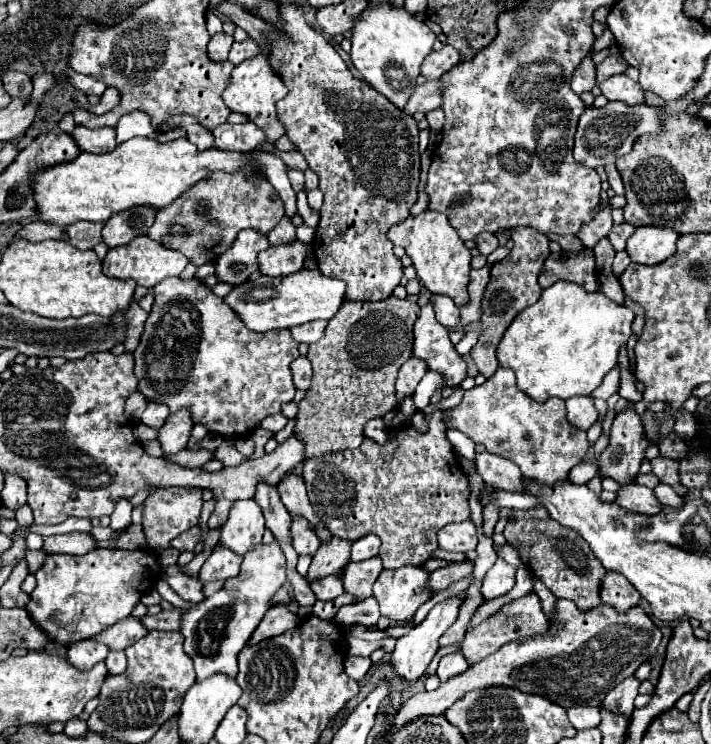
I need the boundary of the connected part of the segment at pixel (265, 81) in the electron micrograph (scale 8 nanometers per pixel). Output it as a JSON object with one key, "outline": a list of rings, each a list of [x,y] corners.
{"outline":[[[259,53],[257,57],[251,57],[251,59],[245,59],[243,63],[239,63],[235,69],[233,69],[233,77],[231,77],[231,83],[229,87],[225,89],[223,93],[223,101],[225,105],[235,111],[235,113],[243,113],[247,115],[247,119],[251,123],[255,123],[267,137],[269,143],[275,143],[279,137],[285,135],[285,127],[279,123],[279,117],[277,117],[277,109],[275,109],[275,103],[279,99],[283,99],[287,95],[287,87],[283,85],[283,81],[273,73],[273,69],[269,67],[267,63],[267,55],[265,53]]]}

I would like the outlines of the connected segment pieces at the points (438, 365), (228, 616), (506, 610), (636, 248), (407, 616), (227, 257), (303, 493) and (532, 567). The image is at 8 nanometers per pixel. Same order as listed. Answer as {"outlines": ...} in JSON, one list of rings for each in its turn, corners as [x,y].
{"outlines":[[[[431,303],[421,307],[421,315],[415,321],[413,357],[423,359],[429,371],[437,371],[445,377],[443,385],[431,397],[433,403],[441,401],[441,391],[445,387],[457,387],[467,377],[467,365],[449,341],[449,329],[437,323]]],[[[277,541],[271,545],[259,545],[243,559],[239,577],[225,581],[223,589],[215,595],[203,599],[201,603],[187,603],[183,601],[167,581],[155,581],[155,591],[175,607],[185,609],[181,633],[185,637],[183,649],[195,661],[197,681],[203,681],[215,673],[223,673],[227,677],[237,675],[237,655],[247,645],[251,633],[263,619],[269,609],[271,595],[285,583],[285,555]]],[[[529,593],[527,597],[521,597],[517,601],[511,601],[507,605],[503,605],[495,615],[491,615],[489,619],[485,619],[479,627],[471,629],[465,639],[459,643],[461,645],[461,653],[467,661],[471,663],[479,663],[481,659],[485,659],[487,655],[495,653],[499,647],[503,647],[509,641],[527,637],[527,635],[543,635],[549,627],[547,617],[541,611],[541,601],[535,593]]],[[[639,227],[627,241],[627,253],[631,261],[641,265],[657,265],[677,251],[677,239],[679,235],[673,229]]],[[[423,567],[383,569],[373,587],[381,615],[391,621],[411,621],[415,611],[431,599],[427,591],[427,571]]],[[[243,231],[237,235],[235,247],[215,261],[215,277],[221,283],[241,285],[251,273],[257,271],[257,255],[267,247],[267,237],[263,237],[259,231]]],[[[287,477],[285,481],[281,481],[277,485],[277,491],[279,491],[279,497],[285,505],[285,509],[289,511],[291,517],[303,517],[311,523],[311,527],[315,527],[315,533],[319,535],[319,541],[321,543],[327,543],[327,539],[331,537],[331,533],[327,531],[327,527],[323,527],[321,519],[315,515],[311,503],[309,503],[309,497],[307,497],[307,489],[305,489],[305,483],[301,477]]],[[[537,505],[527,511],[517,509],[511,513],[511,519],[513,521],[507,521],[507,527],[503,531],[507,543],[511,543],[517,549],[523,565],[539,581],[543,581],[555,597],[571,599],[583,611],[601,603],[599,589],[607,571],[599,563],[599,559],[595,559],[595,555],[587,547],[587,541],[579,539],[579,533],[551,519],[543,505]]]]}

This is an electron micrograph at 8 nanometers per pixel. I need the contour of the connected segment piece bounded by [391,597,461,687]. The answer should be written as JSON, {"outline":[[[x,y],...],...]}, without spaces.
{"outline":[[[451,597],[451,599],[435,605],[435,607],[429,611],[429,615],[427,615],[427,619],[425,619],[423,623],[415,625],[409,633],[405,633],[403,637],[397,639],[395,649],[393,649],[393,653],[391,653],[391,665],[393,665],[395,673],[397,673],[397,677],[399,677],[399,679],[405,679],[409,687],[413,687],[413,685],[425,675],[431,659],[435,657],[435,653],[437,653],[437,649],[439,649],[439,643],[437,643],[437,641],[439,641],[439,637],[445,633],[445,629],[449,629],[449,627],[457,621],[459,607],[461,607],[461,599],[459,599],[459,597]]]}

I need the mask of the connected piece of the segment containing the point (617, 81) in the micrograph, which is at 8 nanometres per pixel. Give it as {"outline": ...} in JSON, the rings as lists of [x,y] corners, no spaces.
{"outline":[[[613,75],[601,83],[601,91],[609,101],[623,101],[629,107],[645,103],[645,93],[641,85],[627,75]]]}

